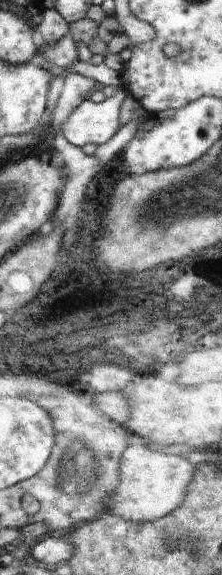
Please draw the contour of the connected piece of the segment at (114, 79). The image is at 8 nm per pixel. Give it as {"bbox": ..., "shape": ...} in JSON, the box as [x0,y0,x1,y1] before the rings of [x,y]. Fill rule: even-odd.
{"bbox":[66,41,122,95],"shape":[[[82,41],[74,42],[78,51],[78,58],[76,66],[70,67],[66,72],[77,72],[83,77],[91,78],[98,83],[98,86],[106,89],[109,95],[113,95],[113,89],[122,87],[122,74],[119,71],[113,70],[105,64],[94,65],[90,64],[92,56],[91,51],[86,43]]]}

